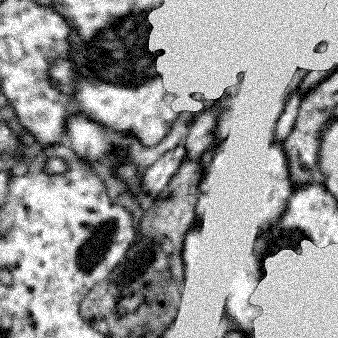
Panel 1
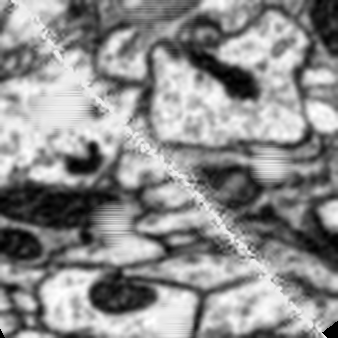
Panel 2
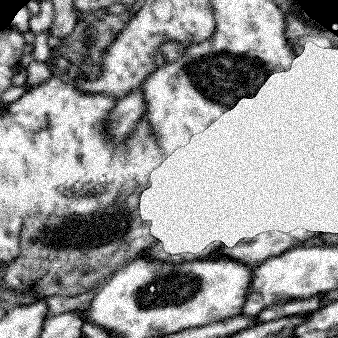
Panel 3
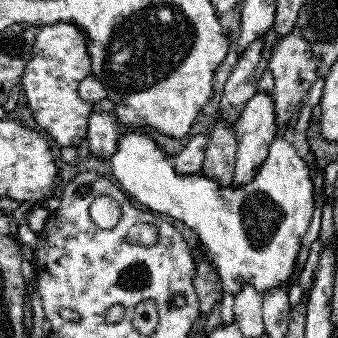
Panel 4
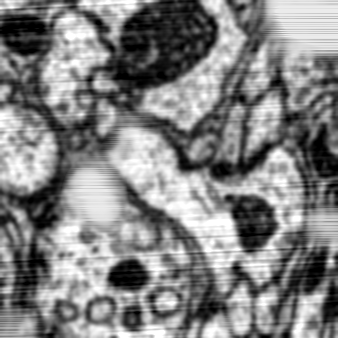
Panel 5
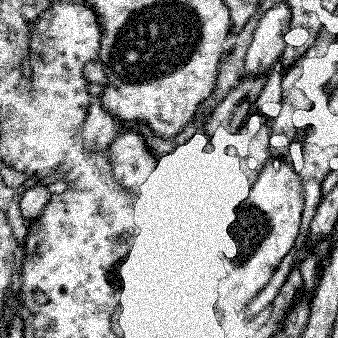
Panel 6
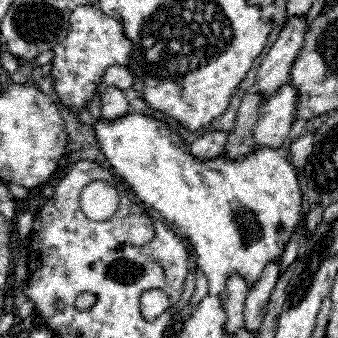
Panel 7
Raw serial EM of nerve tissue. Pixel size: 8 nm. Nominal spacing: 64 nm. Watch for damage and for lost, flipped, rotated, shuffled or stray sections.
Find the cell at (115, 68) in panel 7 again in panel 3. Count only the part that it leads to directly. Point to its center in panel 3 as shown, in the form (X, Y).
(172, 52)

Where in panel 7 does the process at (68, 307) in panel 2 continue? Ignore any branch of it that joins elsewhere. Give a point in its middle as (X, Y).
(196, 195)

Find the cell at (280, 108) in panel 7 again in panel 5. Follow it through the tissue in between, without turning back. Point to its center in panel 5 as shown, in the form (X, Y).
(264, 127)

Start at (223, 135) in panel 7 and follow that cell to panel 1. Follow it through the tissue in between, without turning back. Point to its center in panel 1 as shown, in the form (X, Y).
(156, 178)

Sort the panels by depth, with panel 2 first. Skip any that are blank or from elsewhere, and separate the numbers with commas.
2, 3, 1, 6, 4, 5, 7

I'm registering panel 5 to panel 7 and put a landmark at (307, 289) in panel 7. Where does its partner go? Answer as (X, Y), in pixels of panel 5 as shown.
(317, 276)

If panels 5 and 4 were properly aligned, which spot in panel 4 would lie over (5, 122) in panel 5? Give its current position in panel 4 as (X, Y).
(2, 136)

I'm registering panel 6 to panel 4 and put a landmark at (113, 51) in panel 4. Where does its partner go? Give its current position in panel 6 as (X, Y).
(127, 36)

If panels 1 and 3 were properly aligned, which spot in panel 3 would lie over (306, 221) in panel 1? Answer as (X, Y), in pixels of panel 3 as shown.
(216, 275)

